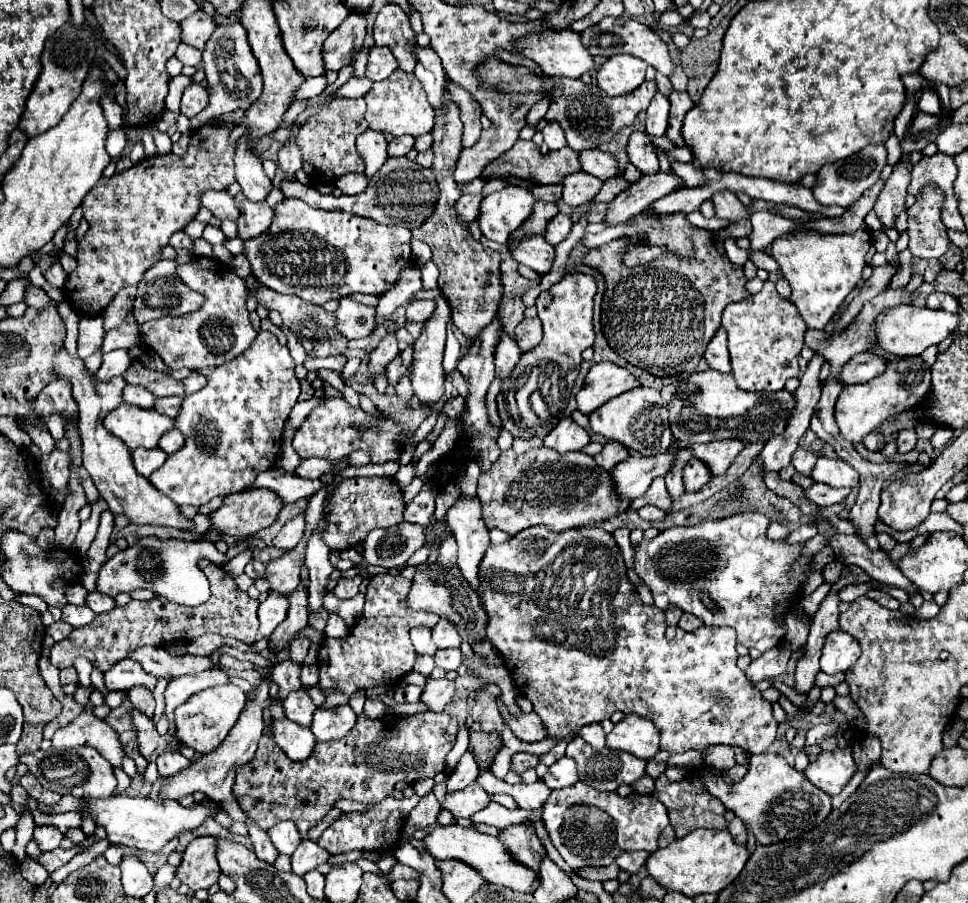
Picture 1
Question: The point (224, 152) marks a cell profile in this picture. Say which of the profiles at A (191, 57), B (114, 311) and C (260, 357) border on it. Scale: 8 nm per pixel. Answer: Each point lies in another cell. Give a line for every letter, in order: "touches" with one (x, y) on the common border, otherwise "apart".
A: apart
B: touches (115, 296)
C: apart

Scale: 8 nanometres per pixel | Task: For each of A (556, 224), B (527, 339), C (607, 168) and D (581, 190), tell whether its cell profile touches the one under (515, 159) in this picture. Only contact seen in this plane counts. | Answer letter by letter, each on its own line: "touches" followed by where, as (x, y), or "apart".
A: apart
B: apart
C: touches (577, 160)
D: touches (569, 173)

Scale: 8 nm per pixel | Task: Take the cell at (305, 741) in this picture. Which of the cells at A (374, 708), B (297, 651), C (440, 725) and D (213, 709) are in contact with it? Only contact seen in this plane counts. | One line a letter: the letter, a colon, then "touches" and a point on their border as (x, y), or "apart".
A: apart
B: apart
C: touches (290, 757)
D: apart

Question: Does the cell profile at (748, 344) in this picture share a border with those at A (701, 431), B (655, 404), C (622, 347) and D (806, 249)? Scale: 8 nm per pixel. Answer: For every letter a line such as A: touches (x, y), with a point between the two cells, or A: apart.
A: touches (753, 390)
B: apart
C: touches (728, 305)
D: touches (798, 312)

